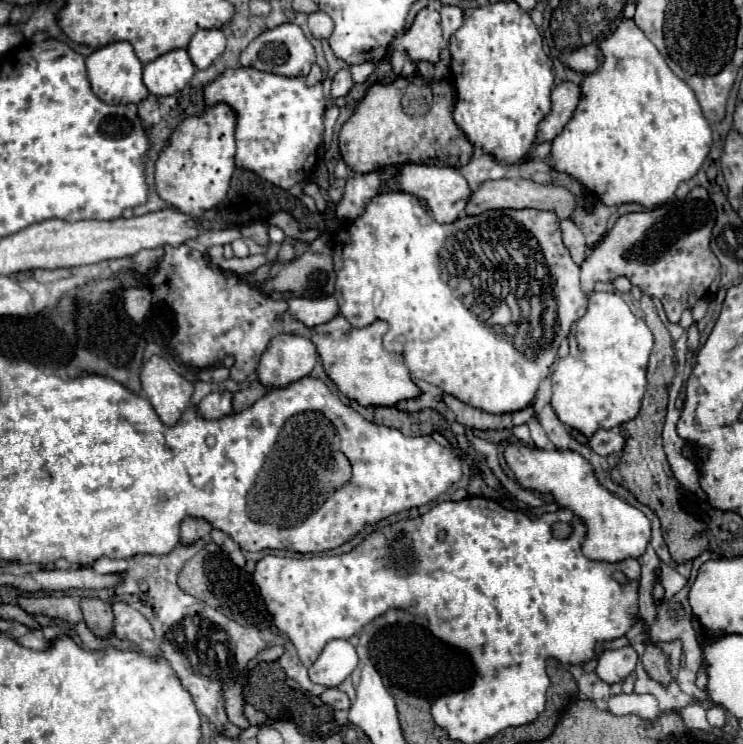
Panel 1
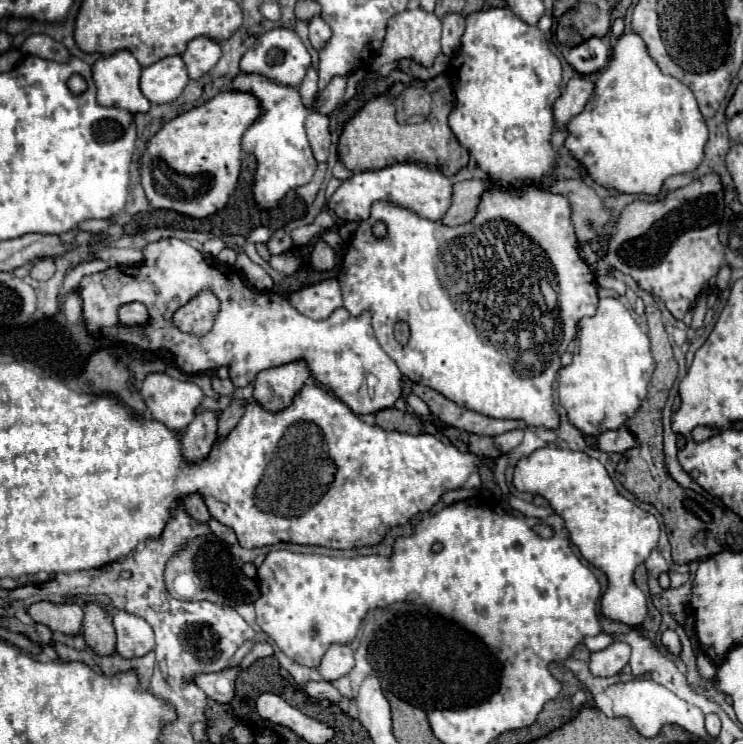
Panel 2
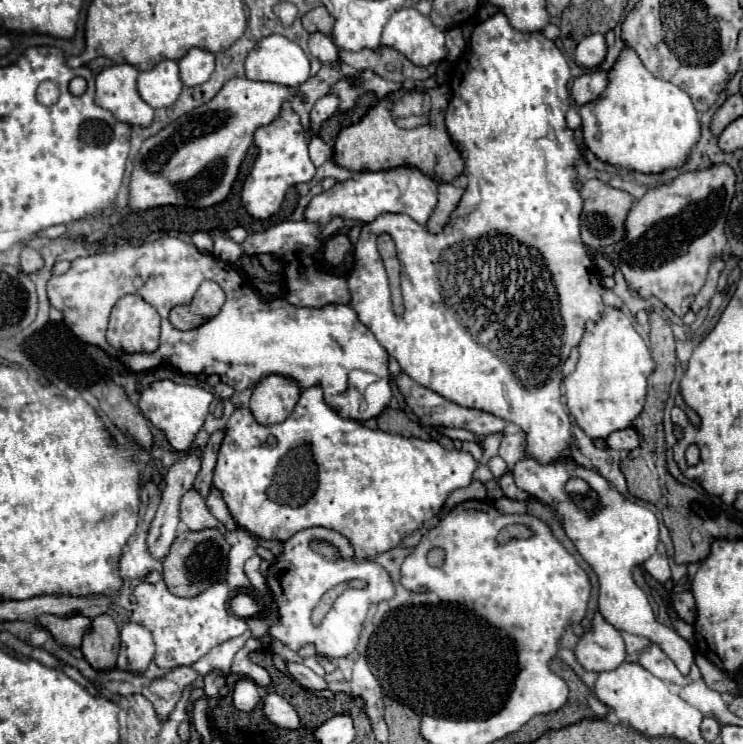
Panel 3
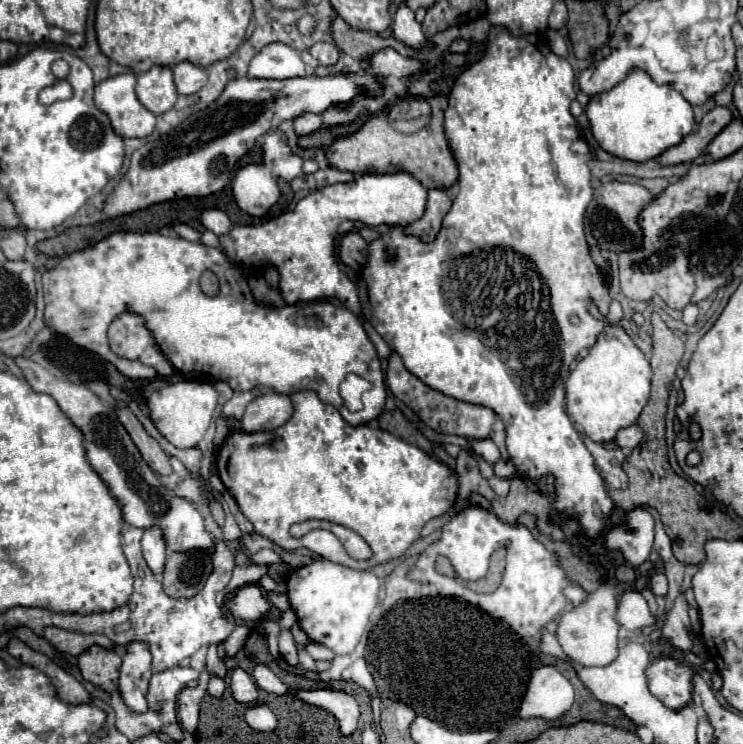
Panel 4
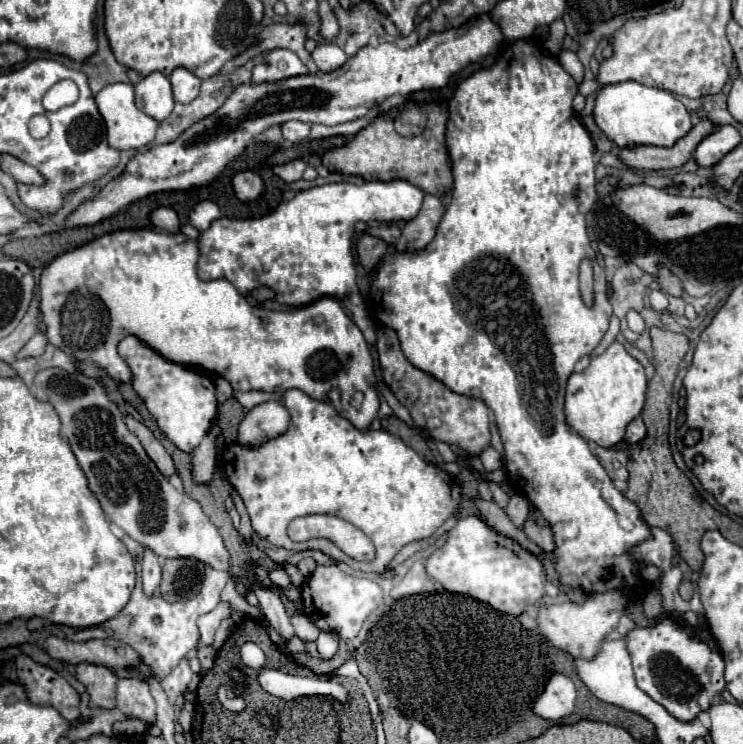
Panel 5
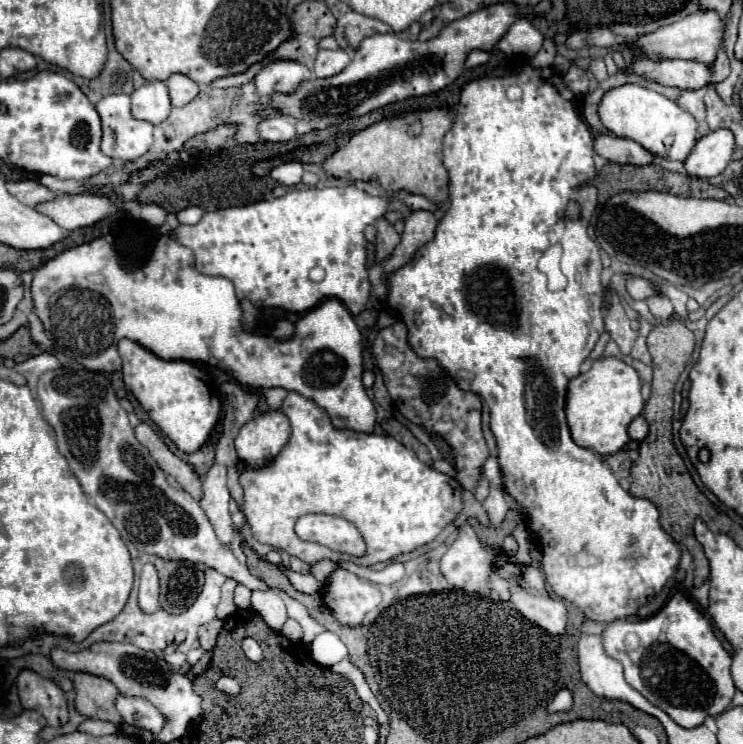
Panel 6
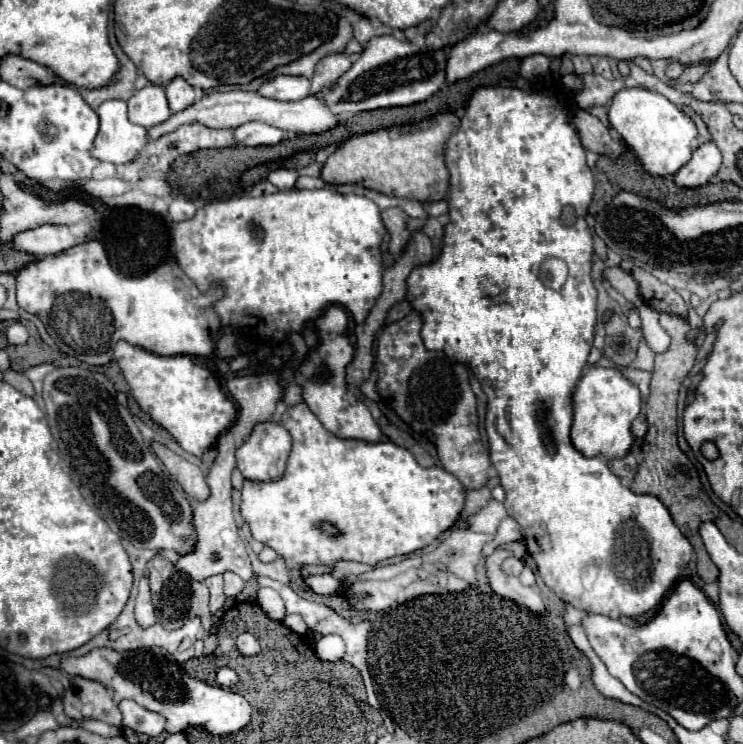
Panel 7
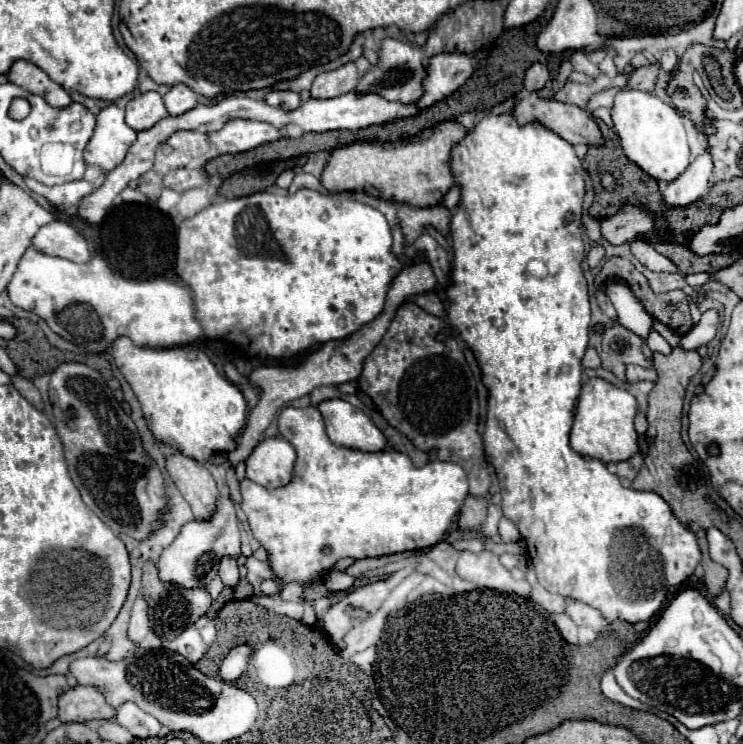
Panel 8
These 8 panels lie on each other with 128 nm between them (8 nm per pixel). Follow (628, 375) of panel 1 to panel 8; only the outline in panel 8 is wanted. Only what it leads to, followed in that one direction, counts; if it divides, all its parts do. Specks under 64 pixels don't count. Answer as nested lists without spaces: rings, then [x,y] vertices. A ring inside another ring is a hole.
[[[590,378],[582,384],[582,392],[576,404],[574,426],[570,432],[570,446],[582,454],[600,462],[624,462],[638,452],[638,436],[632,428],[636,416],[636,398],[622,388],[616,388],[602,378]]]

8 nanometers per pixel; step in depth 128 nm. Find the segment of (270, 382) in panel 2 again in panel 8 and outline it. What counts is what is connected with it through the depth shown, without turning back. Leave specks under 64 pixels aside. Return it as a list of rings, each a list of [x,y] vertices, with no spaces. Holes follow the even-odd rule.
[[[282,438],[262,440],[246,460],[246,476],[264,486],[280,488],[292,480],[296,464],[296,450],[290,442]]]

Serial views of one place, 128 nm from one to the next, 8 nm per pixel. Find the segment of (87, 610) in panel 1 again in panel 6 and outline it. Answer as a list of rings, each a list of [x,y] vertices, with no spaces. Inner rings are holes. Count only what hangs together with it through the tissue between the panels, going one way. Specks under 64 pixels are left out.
[[[78,672],[74,676],[74,690],[76,690],[74,708],[78,714],[86,718],[108,720],[114,722],[116,726],[122,724],[122,718],[114,708],[114,702],[118,698],[118,688],[110,680]]]

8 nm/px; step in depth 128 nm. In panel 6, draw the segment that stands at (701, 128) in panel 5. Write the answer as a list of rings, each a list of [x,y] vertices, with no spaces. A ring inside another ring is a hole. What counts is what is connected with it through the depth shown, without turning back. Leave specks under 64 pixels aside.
[[[594,134],[594,152],[616,164],[650,164],[652,154],[644,150],[638,142],[628,138],[618,138],[614,134]]]

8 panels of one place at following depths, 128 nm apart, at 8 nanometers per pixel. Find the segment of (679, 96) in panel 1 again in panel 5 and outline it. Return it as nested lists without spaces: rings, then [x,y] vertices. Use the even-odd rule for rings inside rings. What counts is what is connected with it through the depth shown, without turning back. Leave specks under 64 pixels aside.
[[[618,82],[604,86],[596,96],[594,118],[600,130],[620,148],[630,144],[670,148],[692,128],[690,114],[680,100],[676,100],[668,90],[650,88],[638,82]]]

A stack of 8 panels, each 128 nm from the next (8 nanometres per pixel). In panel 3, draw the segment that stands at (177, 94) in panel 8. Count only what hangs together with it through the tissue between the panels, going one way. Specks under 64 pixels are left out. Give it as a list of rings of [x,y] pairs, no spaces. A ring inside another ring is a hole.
[[[192,48],[184,58],[178,60],[178,68],[180,68],[180,80],[184,86],[188,88],[200,86],[210,78],[214,70],[214,54],[200,48]]]

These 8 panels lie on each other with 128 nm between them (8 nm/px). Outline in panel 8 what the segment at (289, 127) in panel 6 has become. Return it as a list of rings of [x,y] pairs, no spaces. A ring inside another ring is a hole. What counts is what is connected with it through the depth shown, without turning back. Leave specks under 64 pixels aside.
[[[234,118],[232,122],[226,122],[224,128],[208,134],[208,142],[218,154],[246,152],[274,140],[278,140],[278,130],[272,124],[242,118]]]

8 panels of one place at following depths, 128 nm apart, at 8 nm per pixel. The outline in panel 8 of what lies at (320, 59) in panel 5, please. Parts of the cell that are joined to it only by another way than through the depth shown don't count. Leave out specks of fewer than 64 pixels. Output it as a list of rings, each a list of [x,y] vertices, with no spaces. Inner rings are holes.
[[[350,62],[338,70],[318,74],[310,92],[312,92],[312,98],[336,98],[354,90],[356,82],[358,82],[358,70]]]

